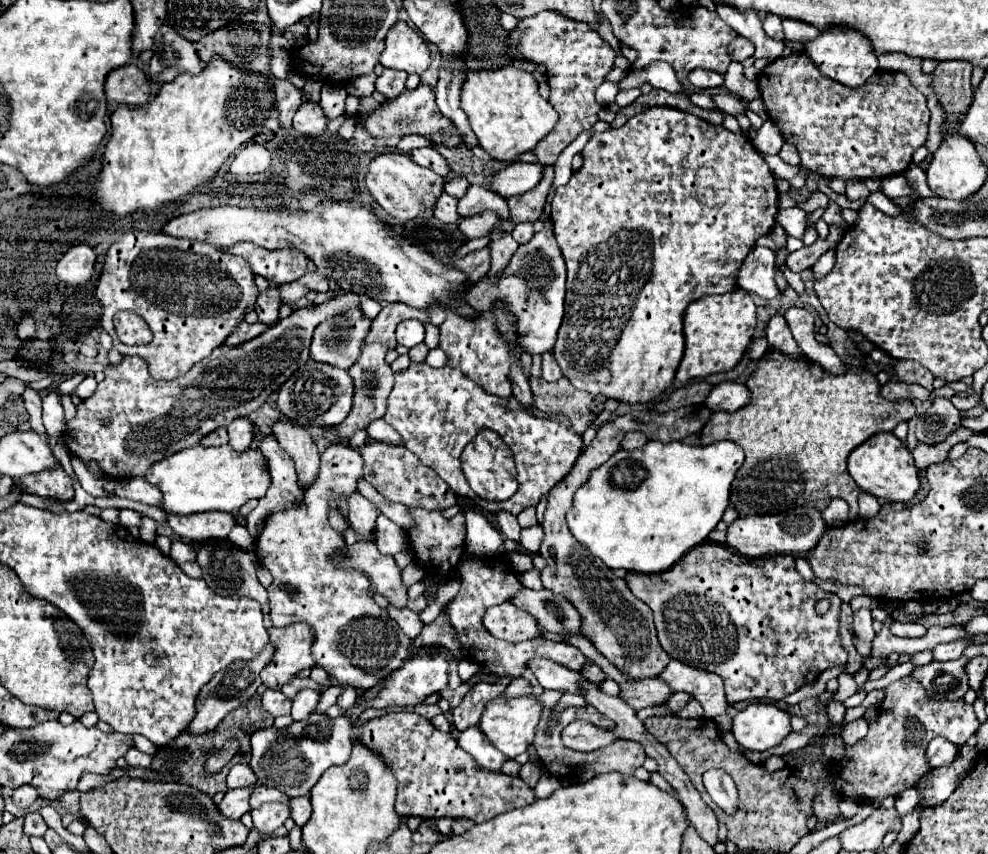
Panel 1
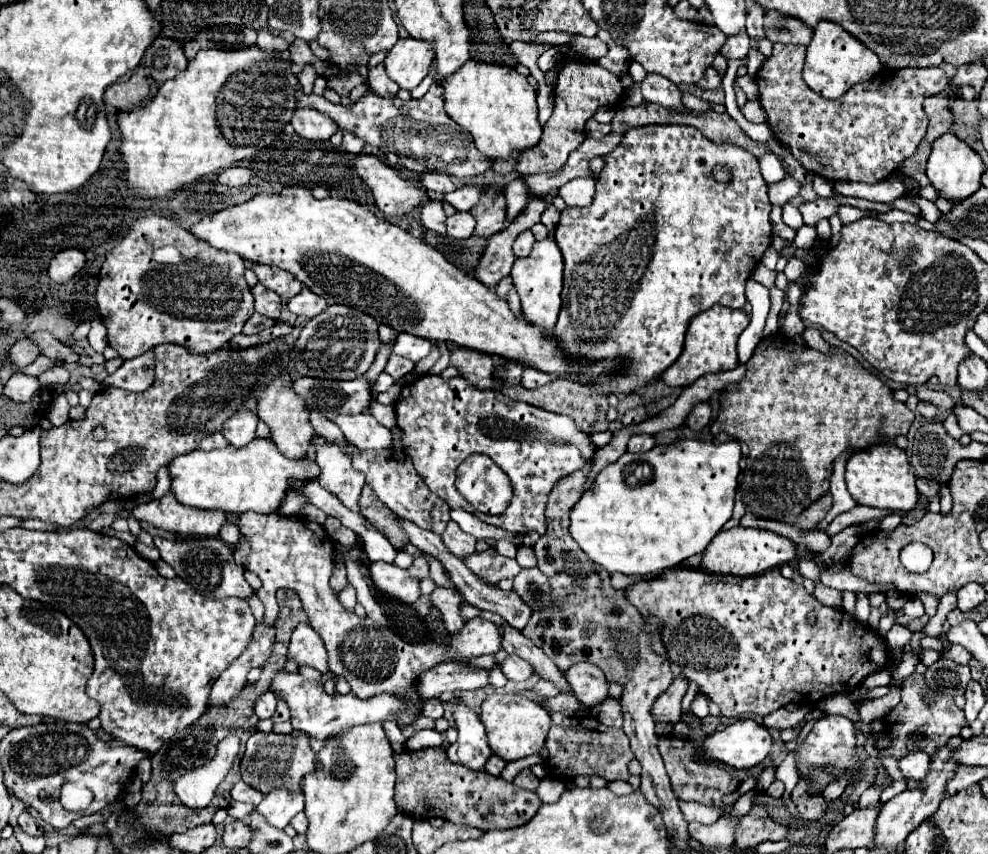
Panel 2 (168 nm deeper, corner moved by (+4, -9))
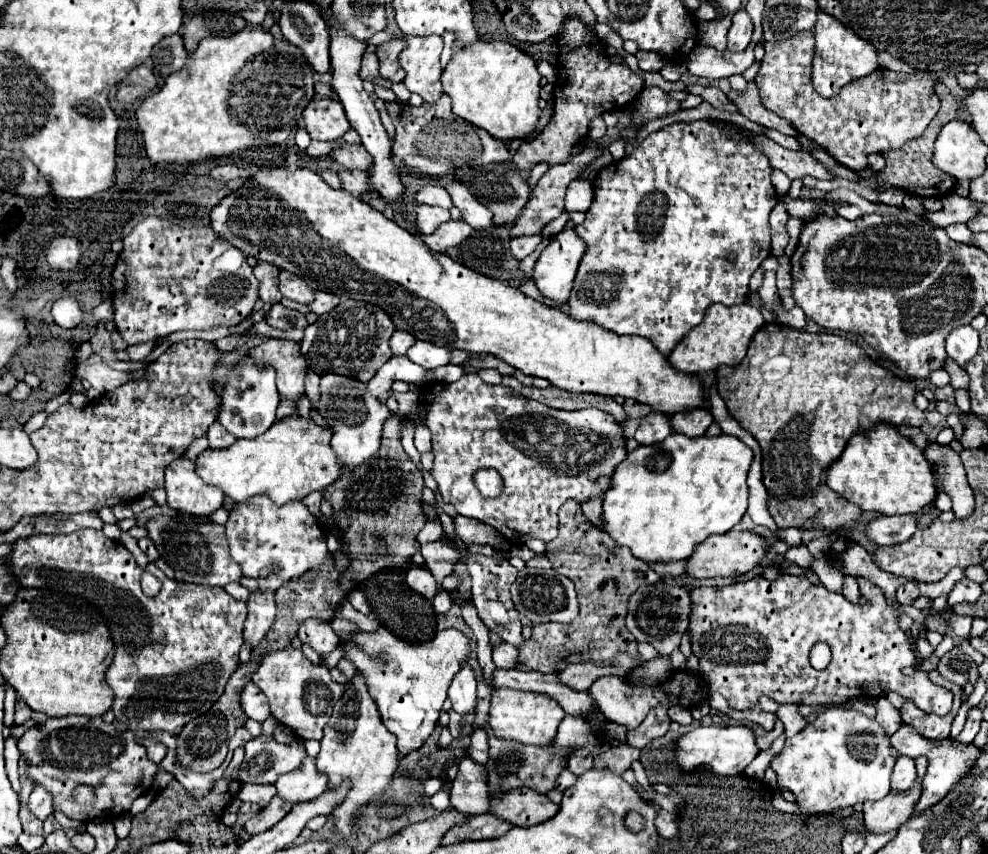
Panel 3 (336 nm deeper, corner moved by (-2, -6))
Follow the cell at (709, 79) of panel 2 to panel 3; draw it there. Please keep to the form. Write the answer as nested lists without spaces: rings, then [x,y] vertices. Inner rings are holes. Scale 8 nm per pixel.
[[[753,44],[739,54],[729,50],[721,54],[709,46],[697,46],[697,50],[689,54],[687,70],[693,76],[701,76],[707,80],[721,80],[733,74],[743,74],[751,66],[749,60],[753,60]]]

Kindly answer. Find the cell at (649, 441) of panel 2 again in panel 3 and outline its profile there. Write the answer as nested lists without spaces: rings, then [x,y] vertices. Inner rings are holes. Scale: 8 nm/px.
[[[651,412],[641,420],[641,426],[635,432],[635,440],[639,444],[653,446],[653,444],[661,444],[663,438],[667,438],[669,434],[671,434],[671,426],[667,416]]]

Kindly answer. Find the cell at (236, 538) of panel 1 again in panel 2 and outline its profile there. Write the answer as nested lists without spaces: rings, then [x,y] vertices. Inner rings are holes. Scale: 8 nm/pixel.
[[[225,521],[223,527],[221,527],[221,531],[219,531],[219,537],[221,537],[225,543],[233,545],[233,543],[237,543],[237,539],[239,539],[239,527],[237,527],[235,523],[231,523],[231,521]]]

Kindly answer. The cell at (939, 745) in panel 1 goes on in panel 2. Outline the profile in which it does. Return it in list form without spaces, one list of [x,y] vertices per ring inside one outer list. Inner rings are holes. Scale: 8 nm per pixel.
[[[923,751],[907,753],[905,757],[899,759],[901,775],[911,781],[921,781],[921,777],[927,775],[927,765],[929,765],[929,755]]]

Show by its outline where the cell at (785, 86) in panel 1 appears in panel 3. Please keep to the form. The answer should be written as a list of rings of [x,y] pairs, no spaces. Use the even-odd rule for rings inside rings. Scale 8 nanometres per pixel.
[[[811,30],[797,32],[793,38],[779,40],[779,42],[765,42],[765,58],[761,62],[759,74],[755,76],[755,82],[759,84],[761,90],[761,100],[763,106],[773,110],[779,118],[785,118],[793,124],[793,128],[817,142],[823,150],[827,150],[839,164],[845,168],[851,168],[855,172],[861,172],[867,168],[867,158],[871,154],[883,154],[889,150],[901,148],[905,142],[919,138],[933,116],[939,110],[939,98],[935,94],[935,86],[939,82],[937,74],[933,72],[913,72],[913,74],[903,74],[903,72],[893,72],[885,68],[877,68],[873,74],[849,82],[841,94],[835,98],[823,98],[819,96],[813,86],[811,86],[811,60],[813,60],[813,46],[815,38]]]

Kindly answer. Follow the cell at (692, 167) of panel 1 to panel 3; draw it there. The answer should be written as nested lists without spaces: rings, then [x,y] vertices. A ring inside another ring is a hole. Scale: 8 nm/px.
[[[695,120],[695,122],[675,122],[671,126],[665,126],[653,134],[649,134],[635,150],[631,156],[625,156],[619,162],[613,162],[605,166],[597,178],[593,180],[593,204],[587,210],[587,218],[583,224],[575,226],[573,230],[577,236],[587,244],[587,250],[579,262],[579,270],[575,276],[575,284],[571,290],[569,298],[569,316],[573,320],[589,320],[595,322],[619,336],[643,336],[653,342],[653,346],[663,354],[669,356],[671,350],[681,342],[687,332],[697,326],[703,320],[705,310],[715,304],[743,304],[747,300],[749,292],[749,278],[753,272],[761,266],[761,262],[771,256],[771,224],[769,224],[769,214],[777,202],[777,192],[771,184],[771,166],[769,160],[765,158],[763,152],[755,150],[745,138],[731,138],[725,136],[715,124],[705,122],[705,120]],[[729,254],[735,254],[735,260],[727,260]]]

